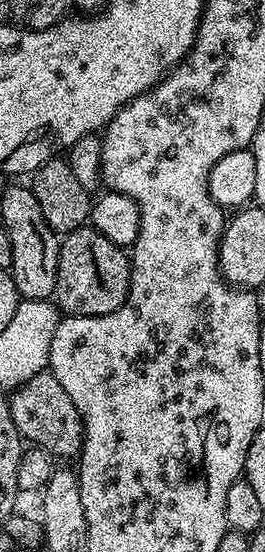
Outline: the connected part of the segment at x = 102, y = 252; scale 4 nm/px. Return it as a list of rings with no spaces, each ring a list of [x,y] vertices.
[[[84,226],[66,233],[60,239],[53,300],[68,317],[113,314],[125,302],[130,285],[130,255],[109,242],[105,234],[93,227]]]

